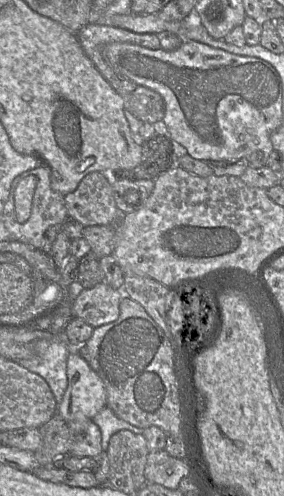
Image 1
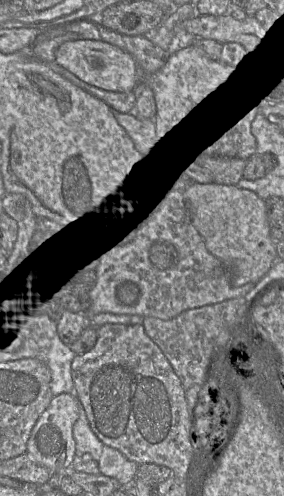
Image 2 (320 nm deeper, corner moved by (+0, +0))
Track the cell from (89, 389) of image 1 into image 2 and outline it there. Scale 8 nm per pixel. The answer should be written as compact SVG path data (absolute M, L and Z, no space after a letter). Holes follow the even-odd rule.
M75 393L53 396L47 409L39 416L27 441L26 453L48 470L59 470L72 464L75 456L73 425L79 417L79 400Z

